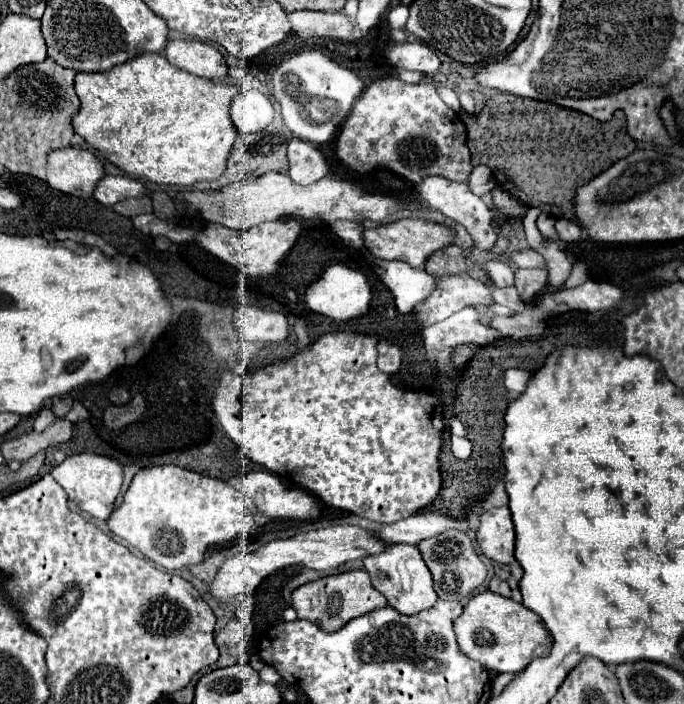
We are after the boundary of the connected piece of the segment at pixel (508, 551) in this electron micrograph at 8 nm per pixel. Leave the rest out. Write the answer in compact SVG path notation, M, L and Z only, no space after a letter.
M494 507L480 515L480 527L478 527L478 545L482 553L496 561L510 565L514 563L514 523L510 509Z

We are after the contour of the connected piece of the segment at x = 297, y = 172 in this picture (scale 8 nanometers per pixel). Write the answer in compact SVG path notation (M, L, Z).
M298 137L288 143L288 175L298 185L312 185L328 175L328 161L324 153Z

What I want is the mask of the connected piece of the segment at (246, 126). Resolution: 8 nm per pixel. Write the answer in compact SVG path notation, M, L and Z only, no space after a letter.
M256 89L240 91L230 107L230 121L240 135L250 135L262 131L270 125L274 117L272 101Z

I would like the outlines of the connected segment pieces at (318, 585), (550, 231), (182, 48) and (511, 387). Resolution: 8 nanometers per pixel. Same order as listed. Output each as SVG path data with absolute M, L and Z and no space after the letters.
M354 569L354 571L340 573L340 575L324 577L318 581L310 581L310 583L298 587L292 593L292 607L298 615L298 619L312 621L326 633L334 633L334 631L342 629L350 619L356 619L374 609L386 607L386 599L382 597L382 593L378 593L370 585L370 577L366 577L364 569Z
M542 213L538 217L538 229L544 237L550 237L550 239L556 239L556 229L554 229L554 223L556 219L550 215L550 213Z
M190 39L168 41L166 59L172 65L182 67L182 69L186 69L198 77L210 79L210 81L220 81L220 79L228 77L228 65L226 65L224 55L208 43L190 41Z
M508 369L504 373L504 383L506 383L506 389L510 393L522 393L530 381L534 373L532 371L524 371L524 369Z

